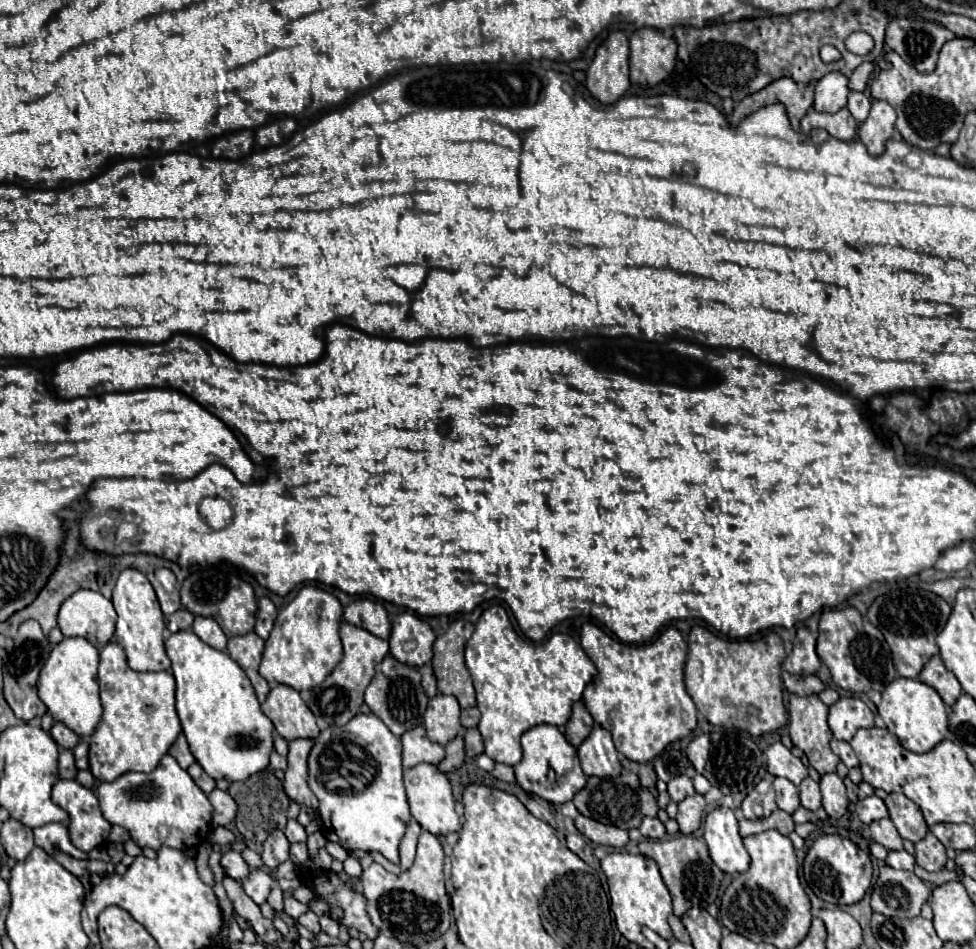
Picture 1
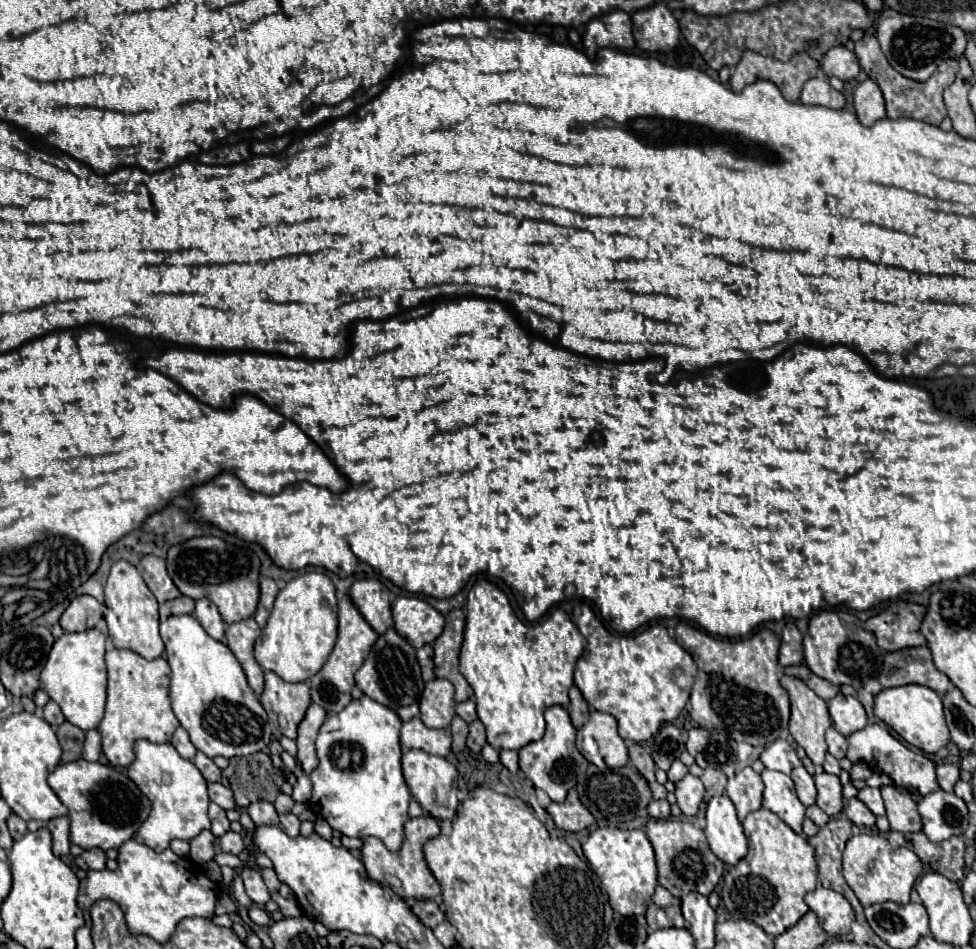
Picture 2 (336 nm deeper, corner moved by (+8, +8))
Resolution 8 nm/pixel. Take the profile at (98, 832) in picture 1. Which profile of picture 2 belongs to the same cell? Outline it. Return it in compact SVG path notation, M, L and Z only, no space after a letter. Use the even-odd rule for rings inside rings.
M84 759L62 763L48 775L48 785L68 807L70 841L82 849L118 849L148 817L148 799L132 785L132 781L110 765L88 763Z

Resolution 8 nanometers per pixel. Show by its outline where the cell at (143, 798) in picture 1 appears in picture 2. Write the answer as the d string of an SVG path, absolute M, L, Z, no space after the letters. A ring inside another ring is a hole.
M136 741L134 743L134 761L128 765L128 777L138 785L138 789L150 799L152 809L148 819L140 825L134 833L134 841L148 845L156 851L164 851L170 847L172 839L192 841L200 831L210 829L208 819L208 793L206 793L206 779L196 769L192 761L182 759L170 743L150 743L150 741Z

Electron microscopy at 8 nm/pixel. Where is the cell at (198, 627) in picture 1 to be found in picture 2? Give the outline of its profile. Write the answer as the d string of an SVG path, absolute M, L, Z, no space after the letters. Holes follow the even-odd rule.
M198 599L196 601L196 611L194 617L198 619L198 623L204 627L204 631L214 637L216 641L224 639L224 621L216 609L216 605L212 605L212 601L208 599Z

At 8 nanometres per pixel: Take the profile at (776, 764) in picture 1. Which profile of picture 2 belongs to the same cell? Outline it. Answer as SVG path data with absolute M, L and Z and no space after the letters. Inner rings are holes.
M784 739L772 741L760 753L760 761L764 763L766 769L776 769L776 771L782 771L786 775L790 775L794 767L802 765L802 761L796 755L796 749L788 741L784 741Z

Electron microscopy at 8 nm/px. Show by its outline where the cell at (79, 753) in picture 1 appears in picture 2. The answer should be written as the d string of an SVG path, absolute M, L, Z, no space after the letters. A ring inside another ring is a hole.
M90 729L86 733L86 741L84 741L84 751L82 751L82 757L86 761L98 761L100 757L100 733L96 729Z

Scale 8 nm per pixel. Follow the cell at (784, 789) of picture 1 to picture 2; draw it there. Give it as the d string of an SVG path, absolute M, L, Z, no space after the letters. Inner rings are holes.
M762 771L762 781L764 781L764 807L776 813L794 833L806 837L802 833L802 821L804 821L804 811L806 807L800 803L794 791L794 783L788 775L780 771Z

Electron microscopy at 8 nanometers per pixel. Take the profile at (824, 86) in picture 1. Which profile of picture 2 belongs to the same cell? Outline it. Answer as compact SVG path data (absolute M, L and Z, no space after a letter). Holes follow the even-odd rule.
M846 47L830 49L824 55L820 69L826 77L838 77L842 81L852 81L860 73L860 65L856 61L856 55L852 51L848 51Z

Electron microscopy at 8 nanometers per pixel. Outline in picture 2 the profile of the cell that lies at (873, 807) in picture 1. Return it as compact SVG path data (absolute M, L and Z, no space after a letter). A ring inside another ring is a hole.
M864 787L858 791L856 795L874 815L884 815L884 803L882 803L882 797L880 797L880 789L874 789L874 787Z

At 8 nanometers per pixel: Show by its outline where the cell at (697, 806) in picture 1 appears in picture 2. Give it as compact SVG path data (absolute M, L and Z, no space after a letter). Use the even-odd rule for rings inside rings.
M686 775L682 781L676 783L676 799L682 815L686 817L696 815L702 797L704 797L704 785L698 777Z

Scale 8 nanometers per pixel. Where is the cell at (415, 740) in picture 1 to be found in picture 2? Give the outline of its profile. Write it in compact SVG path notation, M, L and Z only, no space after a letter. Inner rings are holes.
M418 717L402 723L400 743L406 749L422 749L430 755L446 757L450 753L450 729L428 729Z

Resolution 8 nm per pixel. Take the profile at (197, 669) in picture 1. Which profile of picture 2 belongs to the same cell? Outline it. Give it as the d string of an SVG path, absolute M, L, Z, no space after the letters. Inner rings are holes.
M172 615L166 623L160 625L160 635L166 645L166 659L172 669L172 681L170 681L170 699L174 715L178 717L180 725L188 731L192 745L208 755L210 759L222 755L226 759L258 753L268 747L270 743L270 725L268 715L264 707L260 705L256 693L252 693L244 671L240 669L240 663L236 657L232 657L232 651L226 643L212 639L202 625L192 615Z

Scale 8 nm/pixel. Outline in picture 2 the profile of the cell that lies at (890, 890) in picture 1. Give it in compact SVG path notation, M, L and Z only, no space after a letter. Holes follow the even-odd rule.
M856 835L846 843L844 879L864 907L884 901L910 903L910 891L920 873L922 861L918 859L918 855L906 847L892 849L882 835Z

